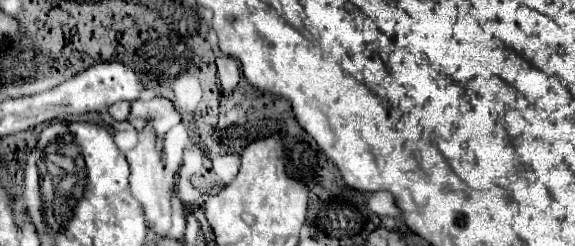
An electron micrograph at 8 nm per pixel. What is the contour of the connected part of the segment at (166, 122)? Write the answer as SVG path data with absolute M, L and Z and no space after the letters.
M152 98L152 100L134 100L130 104L130 114L126 118L136 130L144 128L144 124L152 124L156 134L168 132L172 126L180 122L180 114L166 98Z

